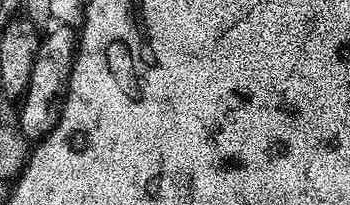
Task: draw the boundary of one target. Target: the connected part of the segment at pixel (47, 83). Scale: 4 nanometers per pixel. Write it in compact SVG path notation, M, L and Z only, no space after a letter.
M56 24L55 29L47 33L47 38L38 42L35 51L35 62L28 89L22 98L23 117L27 121L18 122L17 128L28 142L38 143L47 137L59 121L61 102L67 91L67 83L71 80L71 68L77 52L77 33L72 26Z

